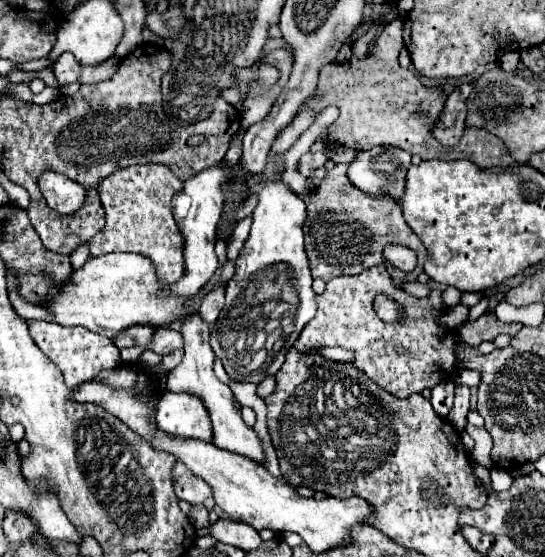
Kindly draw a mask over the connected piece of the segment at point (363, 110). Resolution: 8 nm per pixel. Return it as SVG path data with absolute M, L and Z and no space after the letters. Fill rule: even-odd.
M400 17L390 21L376 39L374 53L366 55L366 59L330 63L320 69L318 87L304 101L304 105L314 109L316 115L326 107L336 105L340 109L340 117L318 139L322 143L334 143L356 151L370 149L376 145L392 145L408 151L410 155L420 155L424 161L468 159L478 167L516 165L508 151L504 151L504 143L500 143L500 139L496 139L492 133L484 129L466 129L456 147L440 147L440 143L432 139L432 131L428 131L428 127L436 123L444 107L446 95L438 89L424 87L416 73L398 65L398 53L404 47L402 25L404 21Z

